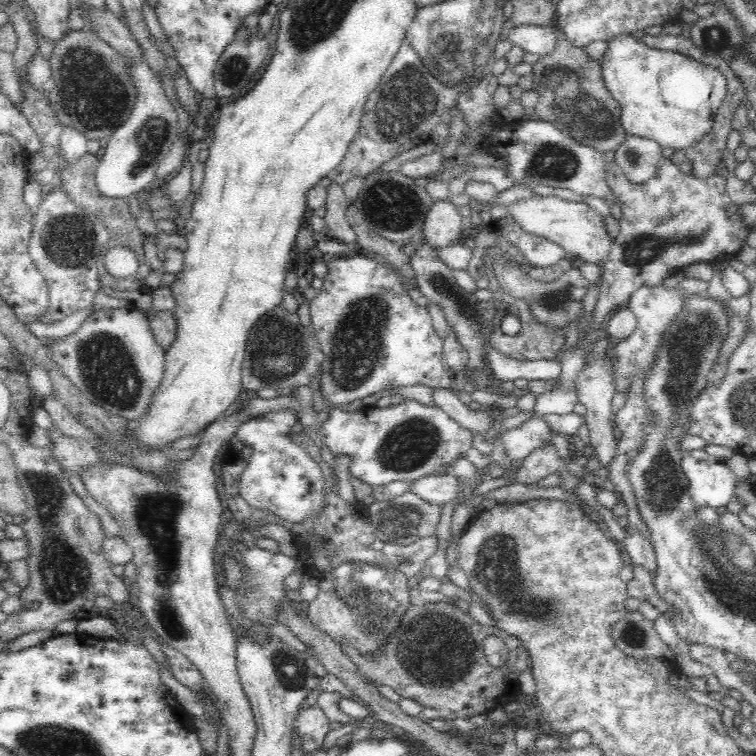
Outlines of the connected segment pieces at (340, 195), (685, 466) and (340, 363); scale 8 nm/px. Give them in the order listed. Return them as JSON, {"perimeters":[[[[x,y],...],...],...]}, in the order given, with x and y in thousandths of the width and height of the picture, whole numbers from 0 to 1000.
{"perimeters":[[[[439,243],[434,247],[434,267],[431,267],[433,282],[431,290],[431,310],[430,312],[442,315],[450,320],[471,320],[472,310],[460,295],[458,286],[462,267],[450,245]]],[[[934,595],[902,598],[901,616],[909,631],[918,669],[947,672],[962,668],[971,657],[976,638],[960,607],[939,603]]],[[[480,335],[466,341],[433,341],[433,353],[435,358],[427,368],[427,380],[405,399],[417,447],[427,467],[426,520],[437,533],[468,533],[470,529],[480,529],[484,524],[526,511],[561,508],[591,515],[597,512],[598,497],[582,474],[586,450],[579,446],[579,437],[574,434],[565,407],[550,403],[540,378],[513,349],[481,340]]]]}

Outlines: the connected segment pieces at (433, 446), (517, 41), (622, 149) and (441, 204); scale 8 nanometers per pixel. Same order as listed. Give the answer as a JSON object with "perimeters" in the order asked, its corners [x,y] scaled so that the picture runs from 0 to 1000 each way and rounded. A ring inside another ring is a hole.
{"perimeters":[[[[540,528],[524,537],[484,538],[466,546],[438,542],[437,553],[427,561],[422,574],[442,604],[463,606],[460,626],[492,646],[525,636],[542,638],[561,630],[593,630],[593,616],[606,606],[615,604],[615,598],[626,593],[627,575],[598,557],[582,540],[561,537]]],[[[677,32],[668,40],[665,53],[690,63],[694,71],[701,69],[714,75],[731,66],[733,44],[725,36]]],[[[827,177],[812,200],[813,213],[833,241],[849,243],[865,238],[876,212],[877,194],[868,185]]],[[[597,262],[573,265],[558,306],[567,320],[575,321],[575,325],[591,327],[612,313],[610,296],[611,283]]]]}

